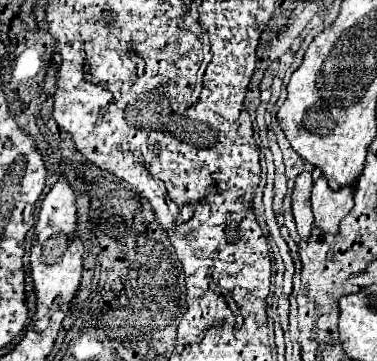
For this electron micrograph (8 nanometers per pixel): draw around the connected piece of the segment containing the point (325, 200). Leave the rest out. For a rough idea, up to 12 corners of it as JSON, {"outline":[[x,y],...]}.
{"outline":[[314,183],[314,225],[338,233],[354,207],[352,187],[332,191]]}

